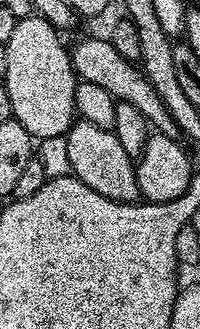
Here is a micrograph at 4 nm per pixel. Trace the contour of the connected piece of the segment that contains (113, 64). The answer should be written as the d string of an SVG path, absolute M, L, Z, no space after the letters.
M88 36L85 40L78 41L76 45L71 45L70 51L72 68L80 80L94 82L97 86L102 86L102 90L107 90L116 101L135 106L138 114L146 117L149 125L159 135L173 138L181 135L181 130L174 122L174 118L170 118L170 110L166 110L162 98L158 98L158 90L154 90L154 86L145 76L143 67L122 58L122 54L114 50L111 39L99 40L96 36Z

